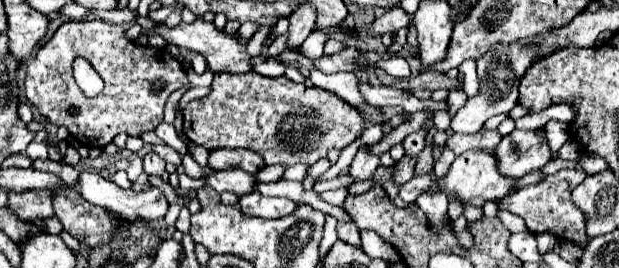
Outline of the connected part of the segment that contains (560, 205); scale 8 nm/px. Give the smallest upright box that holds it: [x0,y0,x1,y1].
[499,169,589,247]

